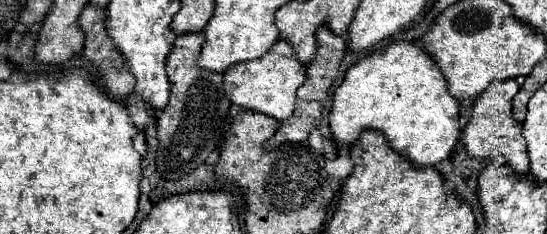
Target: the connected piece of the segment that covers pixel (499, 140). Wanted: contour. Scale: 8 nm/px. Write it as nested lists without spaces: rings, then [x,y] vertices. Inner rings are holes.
[[[501,80],[493,82],[485,92],[475,100],[471,118],[463,130],[463,148],[471,158],[481,160],[493,160],[493,162],[505,162],[517,176],[527,176],[529,172],[529,156],[527,146],[521,136],[521,124],[511,118],[511,100],[519,90],[517,80]]]

